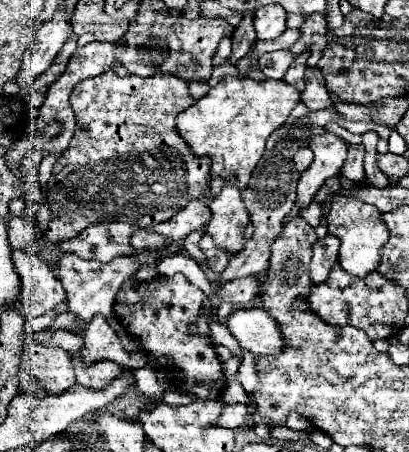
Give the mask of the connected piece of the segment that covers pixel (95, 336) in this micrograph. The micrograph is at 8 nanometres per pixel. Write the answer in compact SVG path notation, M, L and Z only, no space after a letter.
M100 313L86 325L84 343L86 345L84 345L84 351L80 351L80 355L86 361L110 359L110 361L114 361L114 363L118 363L122 367L130 367L130 369L138 369L138 367L144 367L148 363L144 351L128 353L122 347L120 337L110 327L108 319L104 315L100 315Z

